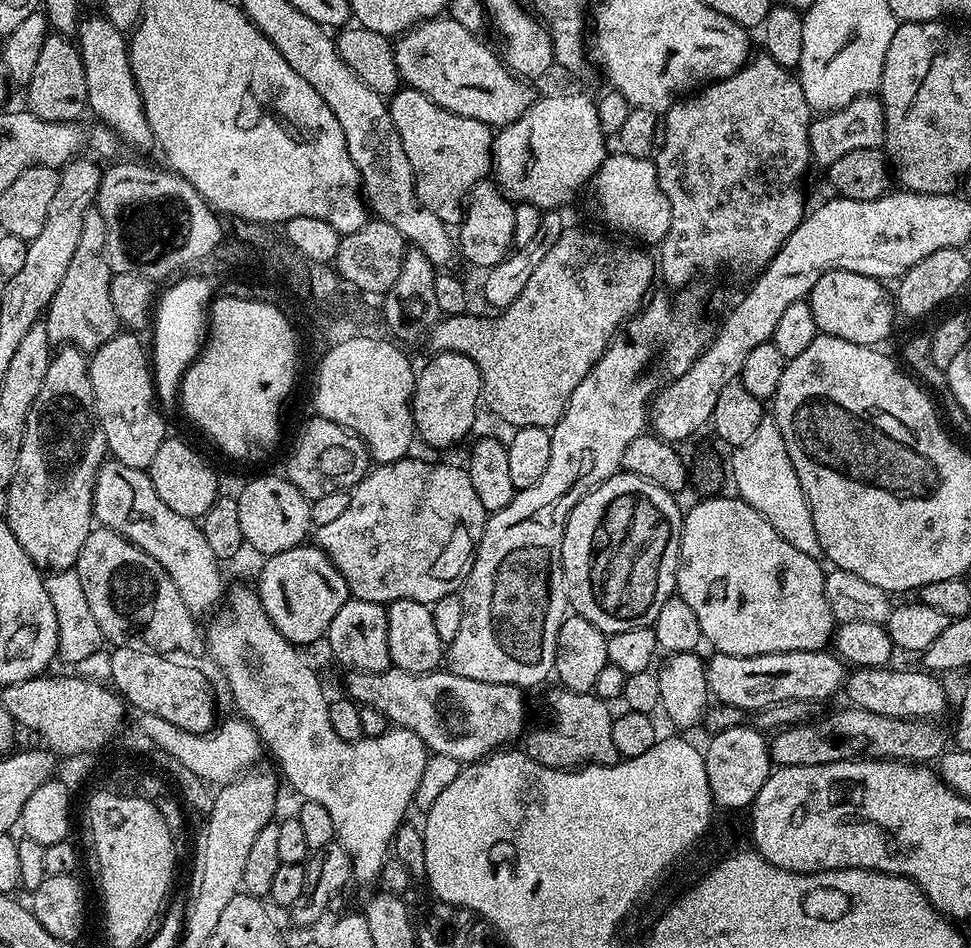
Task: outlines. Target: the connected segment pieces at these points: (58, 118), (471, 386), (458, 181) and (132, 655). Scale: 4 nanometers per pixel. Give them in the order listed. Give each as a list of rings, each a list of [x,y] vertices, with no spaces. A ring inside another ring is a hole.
[[[49,34],[42,42],[42,54],[34,62],[34,74],[28,79],[27,111],[46,122],[71,124],[88,108],[86,70],[80,57],[80,49],[69,37]],[[72,43],[72,44],[71,44]]]
[[[437,352],[431,357],[433,360],[425,366],[424,369],[419,369],[416,378],[416,388],[412,391],[412,422],[414,425],[414,432],[417,437],[420,436],[432,448],[448,448],[451,444],[456,444],[468,431],[472,428],[472,423],[476,420],[476,407],[482,404],[482,385],[480,383],[480,371],[478,366],[474,366],[474,362],[470,362],[470,358],[466,358],[457,352]]]
[[[401,87],[387,101],[390,118],[394,118],[394,126],[398,130],[398,138],[402,138],[402,150],[406,150],[406,158],[410,158],[412,173],[416,179],[416,194],[421,205],[431,214],[440,218],[447,226],[459,225],[464,218],[464,210],[468,193],[472,187],[482,180],[489,179],[492,167],[492,141],[494,132],[491,127],[474,118],[466,118],[438,106],[424,92],[417,88]]]
[[[116,646],[111,651],[112,661],[108,664],[109,670],[112,671],[111,687],[131,707],[133,704],[138,710],[137,713],[149,712],[187,732],[212,731],[218,720],[218,717],[216,717],[216,692],[212,689],[212,684],[208,681],[206,673],[199,672],[196,668],[191,668],[188,665],[191,663],[181,662],[172,656],[162,656],[158,652],[150,652],[139,646]]]

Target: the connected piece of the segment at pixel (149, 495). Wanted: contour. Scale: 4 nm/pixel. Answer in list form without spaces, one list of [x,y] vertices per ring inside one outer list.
[[[105,459],[96,475],[92,514],[97,525],[122,534],[134,542],[134,546],[146,550],[146,554],[150,554],[150,558],[170,574],[170,582],[178,586],[182,602],[186,602],[193,614],[211,613],[221,603],[226,592],[226,583],[220,577],[222,564],[214,550],[210,550],[203,527],[193,517],[170,510],[170,506],[158,498],[158,490],[154,490],[145,469]]]

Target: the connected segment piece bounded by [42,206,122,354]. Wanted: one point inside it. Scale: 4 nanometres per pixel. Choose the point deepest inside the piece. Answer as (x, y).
(81, 315)

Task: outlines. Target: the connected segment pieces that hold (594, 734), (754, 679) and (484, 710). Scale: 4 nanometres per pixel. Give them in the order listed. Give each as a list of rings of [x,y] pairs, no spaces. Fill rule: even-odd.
[[[560,686],[557,692],[548,696],[552,707],[552,721],[527,733],[522,740],[522,751],[534,762],[547,768],[575,770],[590,764],[618,764],[621,757],[614,747],[612,722],[614,712],[609,705],[598,699],[592,692],[572,692]]]
[[[828,650],[818,652],[775,652],[761,656],[735,656],[716,652],[707,657],[708,691],[721,705],[739,708],[741,713],[759,713],[791,700],[817,702],[839,693],[846,679],[846,665]]]
[[[387,668],[385,672],[357,672],[355,670],[349,671],[348,675],[348,692],[347,695],[351,699],[355,700],[357,704],[365,708],[373,708],[378,711],[379,714],[385,716],[385,718],[391,722],[397,728],[405,728],[410,730],[414,734],[418,734],[418,738],[422,738],[422,742],[428,748],[429,753],[435,754],[436,752],[440,756],[445,756],[446,759],[461,760],[461,765],[467,766],[474,764],[478,760],[484,759],[485,756],[492,755],[497,750],[507,749],[509,746],[521,739],[525,735],[526,727],[524,728],[524,696],[525,693],[513,686],[513,684],[487,684],[486,682],[478,682],[474,678],[462,678],[456,676],[450,670],[437,670],[434,672],[427,672],[426,674],[410,674],[406,670],[401,668]]]

